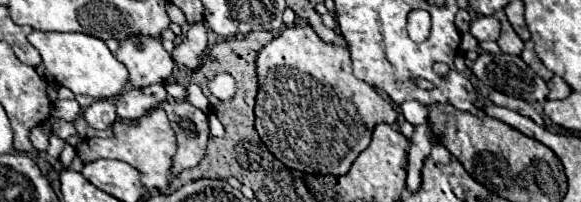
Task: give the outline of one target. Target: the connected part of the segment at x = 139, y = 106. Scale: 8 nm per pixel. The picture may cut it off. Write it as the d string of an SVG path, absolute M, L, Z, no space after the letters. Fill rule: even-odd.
M163 84L147 88L129 88L115 98L115 108L121 118L141 118L151 106L161 104L167 98Z

